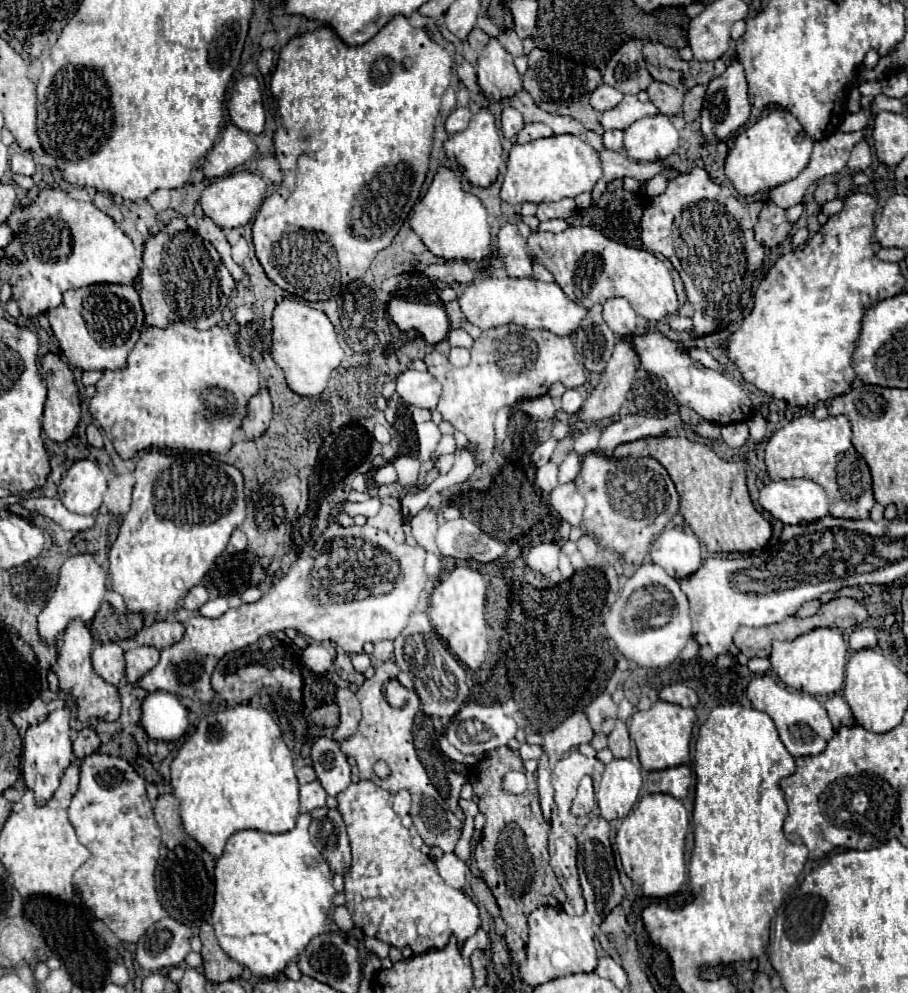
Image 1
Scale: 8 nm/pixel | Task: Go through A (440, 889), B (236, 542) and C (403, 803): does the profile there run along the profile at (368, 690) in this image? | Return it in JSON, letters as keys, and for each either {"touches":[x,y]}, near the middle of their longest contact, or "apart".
{"A":{"touches":[374,783]},"B":"apart","C":{"touches":[410,796]}}

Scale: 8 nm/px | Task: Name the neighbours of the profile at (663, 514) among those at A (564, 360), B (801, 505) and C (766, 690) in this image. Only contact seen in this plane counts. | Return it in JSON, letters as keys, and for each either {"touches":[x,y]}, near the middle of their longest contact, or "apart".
{"A":"apart","B":"apart","C":"apart"}

